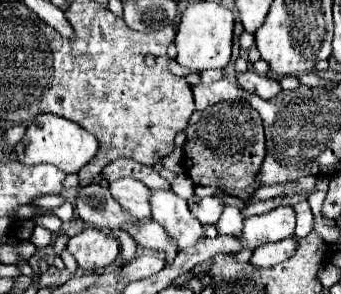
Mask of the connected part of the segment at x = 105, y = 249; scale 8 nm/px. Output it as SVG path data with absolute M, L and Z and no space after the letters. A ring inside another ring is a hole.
M89 227L69 239L67 251L77 259L83 271L97 271L117 259L119 241L99 229Z

